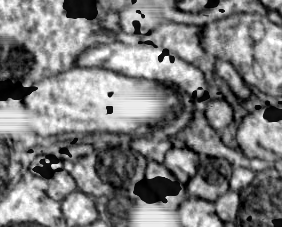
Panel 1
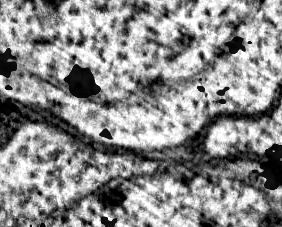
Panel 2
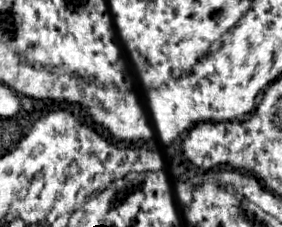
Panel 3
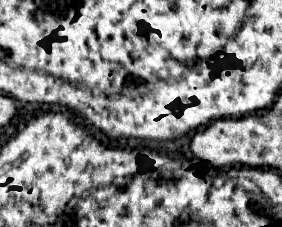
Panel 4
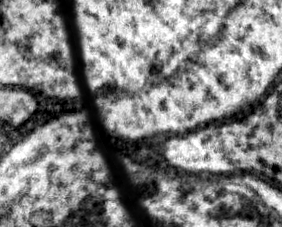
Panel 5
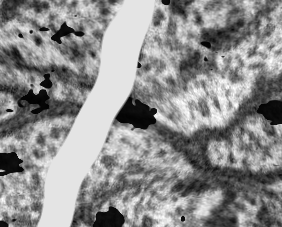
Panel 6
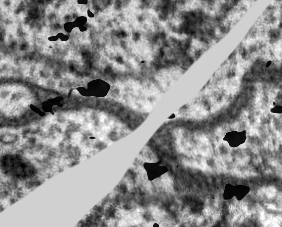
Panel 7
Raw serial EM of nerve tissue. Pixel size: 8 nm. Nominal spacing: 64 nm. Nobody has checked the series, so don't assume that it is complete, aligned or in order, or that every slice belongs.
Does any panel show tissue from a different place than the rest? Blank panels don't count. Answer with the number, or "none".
1

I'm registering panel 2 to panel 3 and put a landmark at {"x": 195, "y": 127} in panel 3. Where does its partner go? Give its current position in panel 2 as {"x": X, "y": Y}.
{"x": 211, "y": 122}

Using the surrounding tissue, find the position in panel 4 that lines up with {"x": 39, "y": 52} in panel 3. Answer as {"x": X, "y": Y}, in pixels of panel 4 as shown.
{"x": 21, "y": 58}

